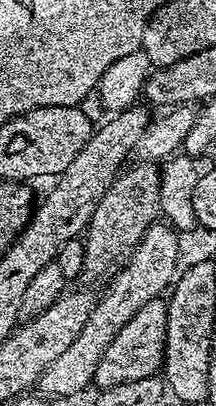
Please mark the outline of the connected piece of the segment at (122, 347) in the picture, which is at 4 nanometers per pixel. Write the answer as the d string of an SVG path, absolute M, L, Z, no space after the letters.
M164 298L152 299L115 333L115 341L107 345L103 357L99 361L97 378L98 388L104 389L123 385L127 381L143 381L147 377L157 375L162 370L165 357L165 338L167 337L167 303Z

